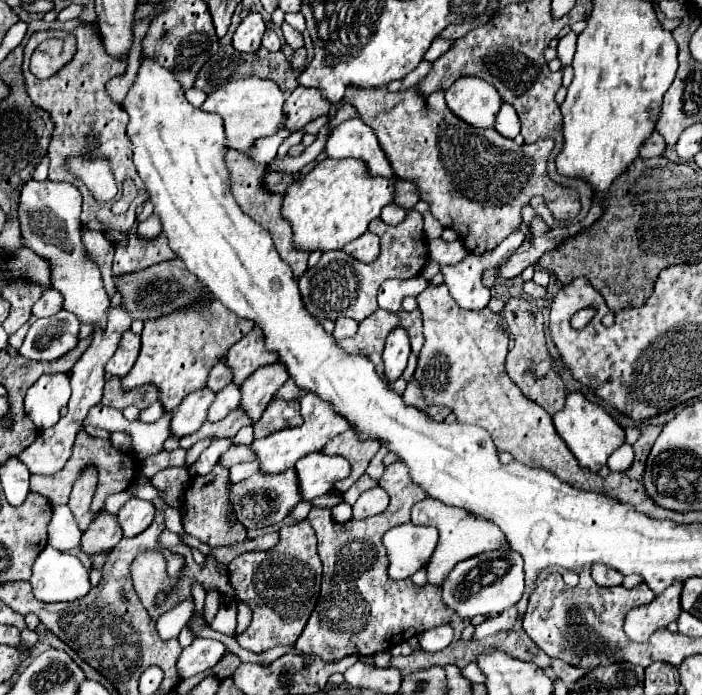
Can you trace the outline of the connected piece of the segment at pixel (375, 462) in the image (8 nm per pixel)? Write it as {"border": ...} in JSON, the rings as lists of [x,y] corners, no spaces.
{"border":[[[381,445],[380,449],[371,460],[366,470],[366,473],[373,479],[379,480],[384,473],[385,465],[383,464],[383,459],[388,454],[388,449],[385,445]]]}

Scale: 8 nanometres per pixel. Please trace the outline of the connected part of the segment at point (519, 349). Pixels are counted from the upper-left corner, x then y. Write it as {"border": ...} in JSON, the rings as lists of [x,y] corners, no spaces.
{"border":[[[510,299],[504,307],[504,321],[510,335],[514,337],[514,347],[508,351],[508,357],[506,357],[508,377],[516,383],[516,387],[522,391],[524,397],[538,403],[548,415],[562,411],[566,403],[566,391],[560,375],[552,369],[552,359],[546,349],[540,309],[524,299]]]}

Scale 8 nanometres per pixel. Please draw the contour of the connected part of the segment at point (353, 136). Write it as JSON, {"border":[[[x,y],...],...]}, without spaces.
{"border":[[[358,117],[344,121],[330,133],[326,141],[326,155],[332,159],[360,159],[370,177],[390,179],[394,175],[376,135],[368,129],[368,125],[362,125]]]}

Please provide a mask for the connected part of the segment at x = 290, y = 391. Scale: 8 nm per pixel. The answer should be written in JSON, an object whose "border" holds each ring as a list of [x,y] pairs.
{"border":[[[286,381],[284,387],[276,393],[276,397],[284,397],[286,401],[292,401],[292,399],[300,397],[300,389],[296,389],[296,385],[292,385],[292,381]]]}

